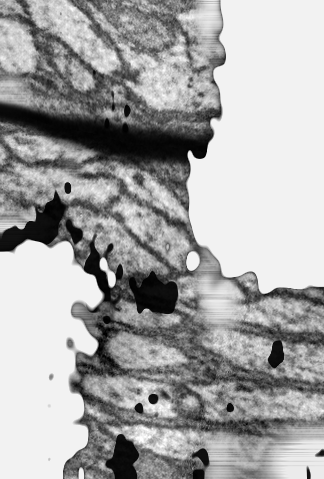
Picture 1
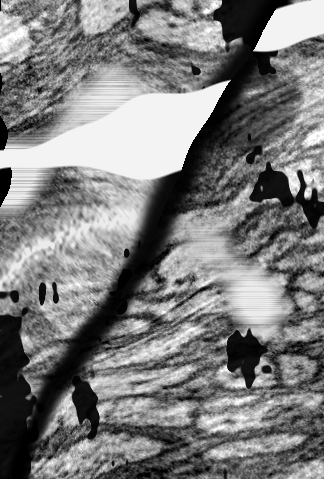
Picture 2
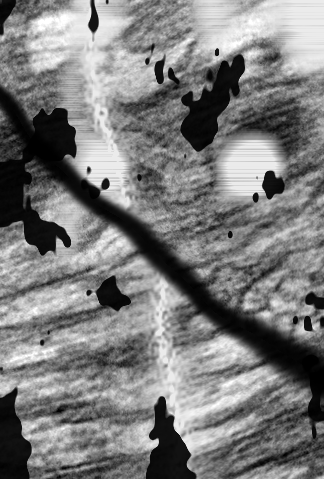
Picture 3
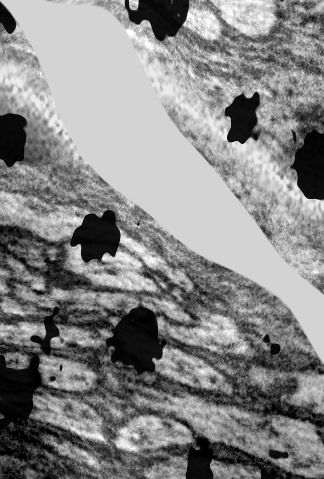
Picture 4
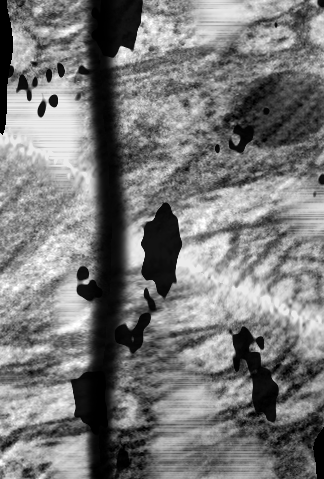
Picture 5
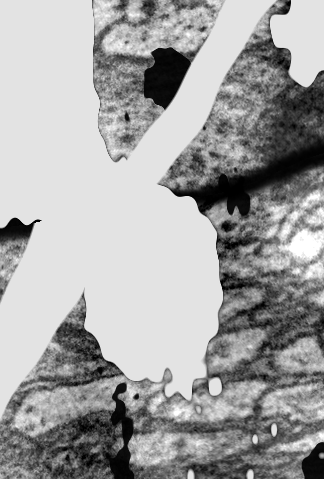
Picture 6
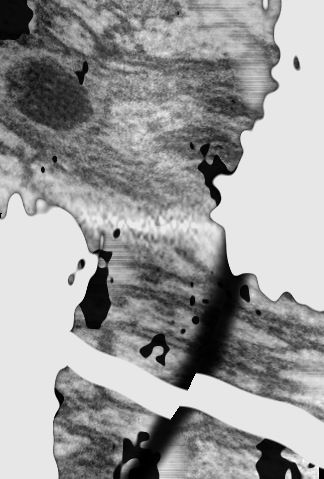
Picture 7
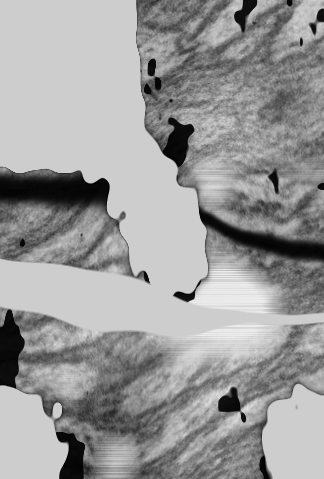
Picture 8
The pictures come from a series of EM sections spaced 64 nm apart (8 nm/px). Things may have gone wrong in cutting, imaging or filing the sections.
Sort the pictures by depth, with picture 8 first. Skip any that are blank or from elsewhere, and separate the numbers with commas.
8, 1, 3, 7, 5, 4, 2, 6

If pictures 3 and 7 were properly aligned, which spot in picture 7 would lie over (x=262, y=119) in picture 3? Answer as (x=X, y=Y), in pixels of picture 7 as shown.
(x=60, y=84)

